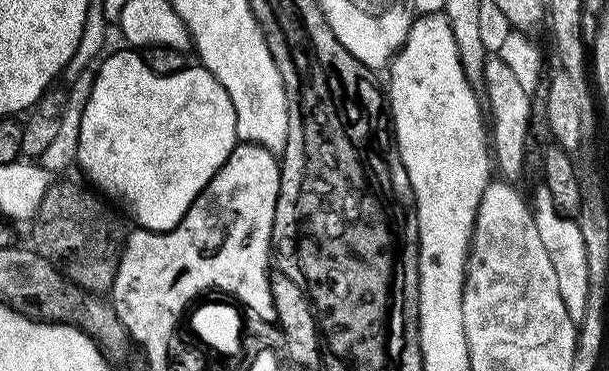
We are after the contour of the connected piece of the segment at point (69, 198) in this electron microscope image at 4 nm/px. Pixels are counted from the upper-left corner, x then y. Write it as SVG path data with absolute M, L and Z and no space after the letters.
M52 182L30 224L29 243L40 259L54 265L78 287L107 293L115 280L125 230L118 217L102 203L104 200L91 191L86 191L79 183Z

